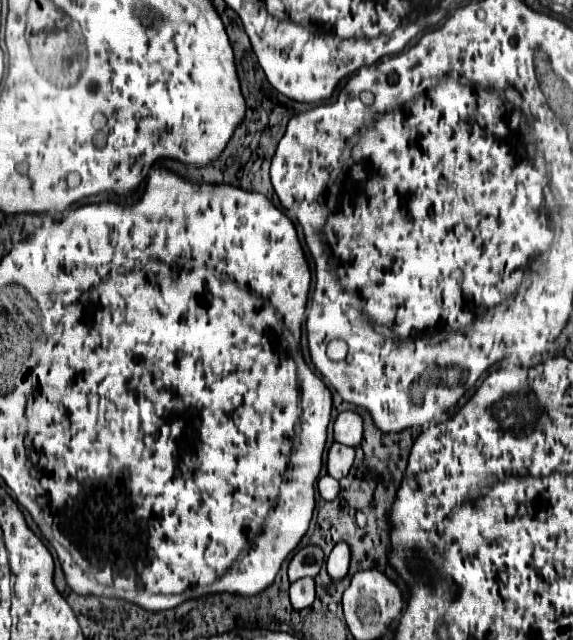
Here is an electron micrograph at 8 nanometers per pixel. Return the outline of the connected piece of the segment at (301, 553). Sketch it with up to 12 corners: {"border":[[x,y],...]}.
{"border":[[318,546],[300,548],[288,562],[288,580],[314,578],[324,566]]}

